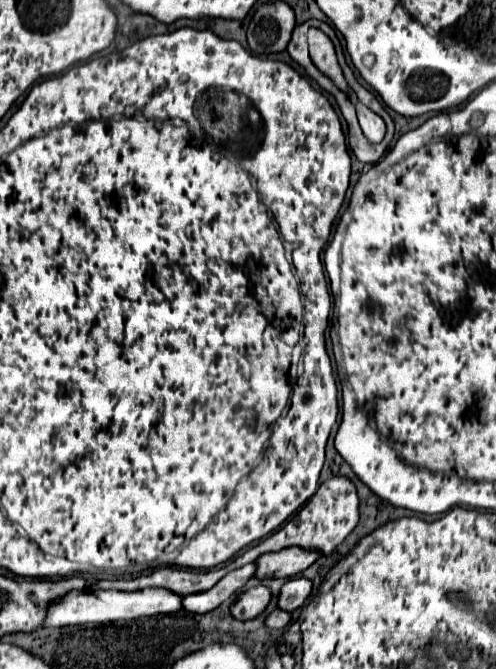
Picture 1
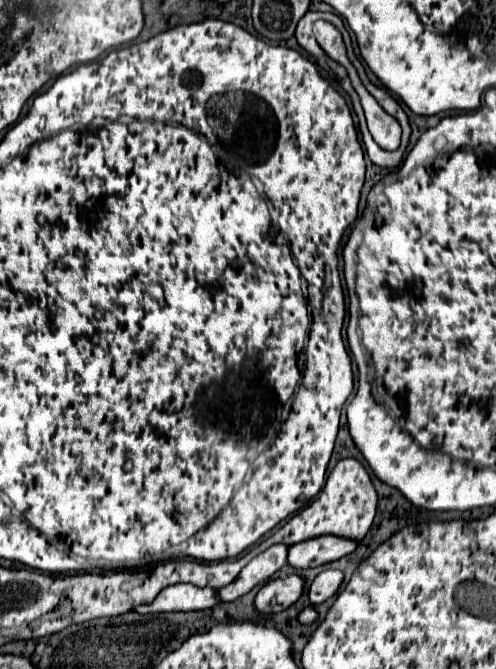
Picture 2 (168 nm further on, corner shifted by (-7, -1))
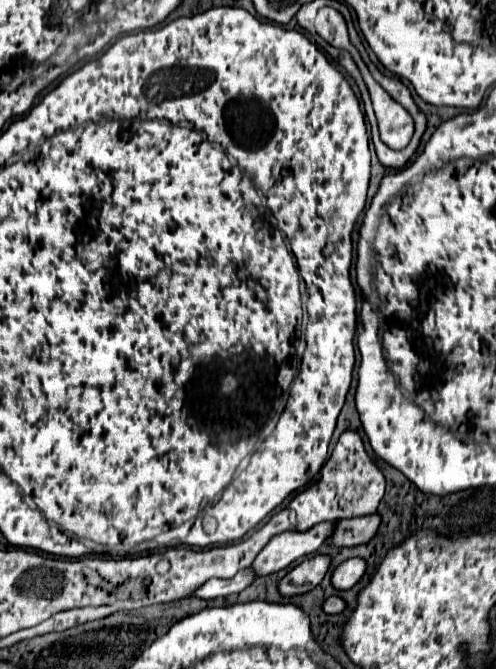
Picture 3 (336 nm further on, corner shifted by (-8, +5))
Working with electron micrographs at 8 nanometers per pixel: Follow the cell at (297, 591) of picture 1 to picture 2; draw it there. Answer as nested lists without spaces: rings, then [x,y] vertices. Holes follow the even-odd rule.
[[[339,570],[321,572],[309,586],[309,602],[311,604],[325,602],[327,598],[331,598],[337,592],[341,582],[343,582],[343,572],[339,572]]]

